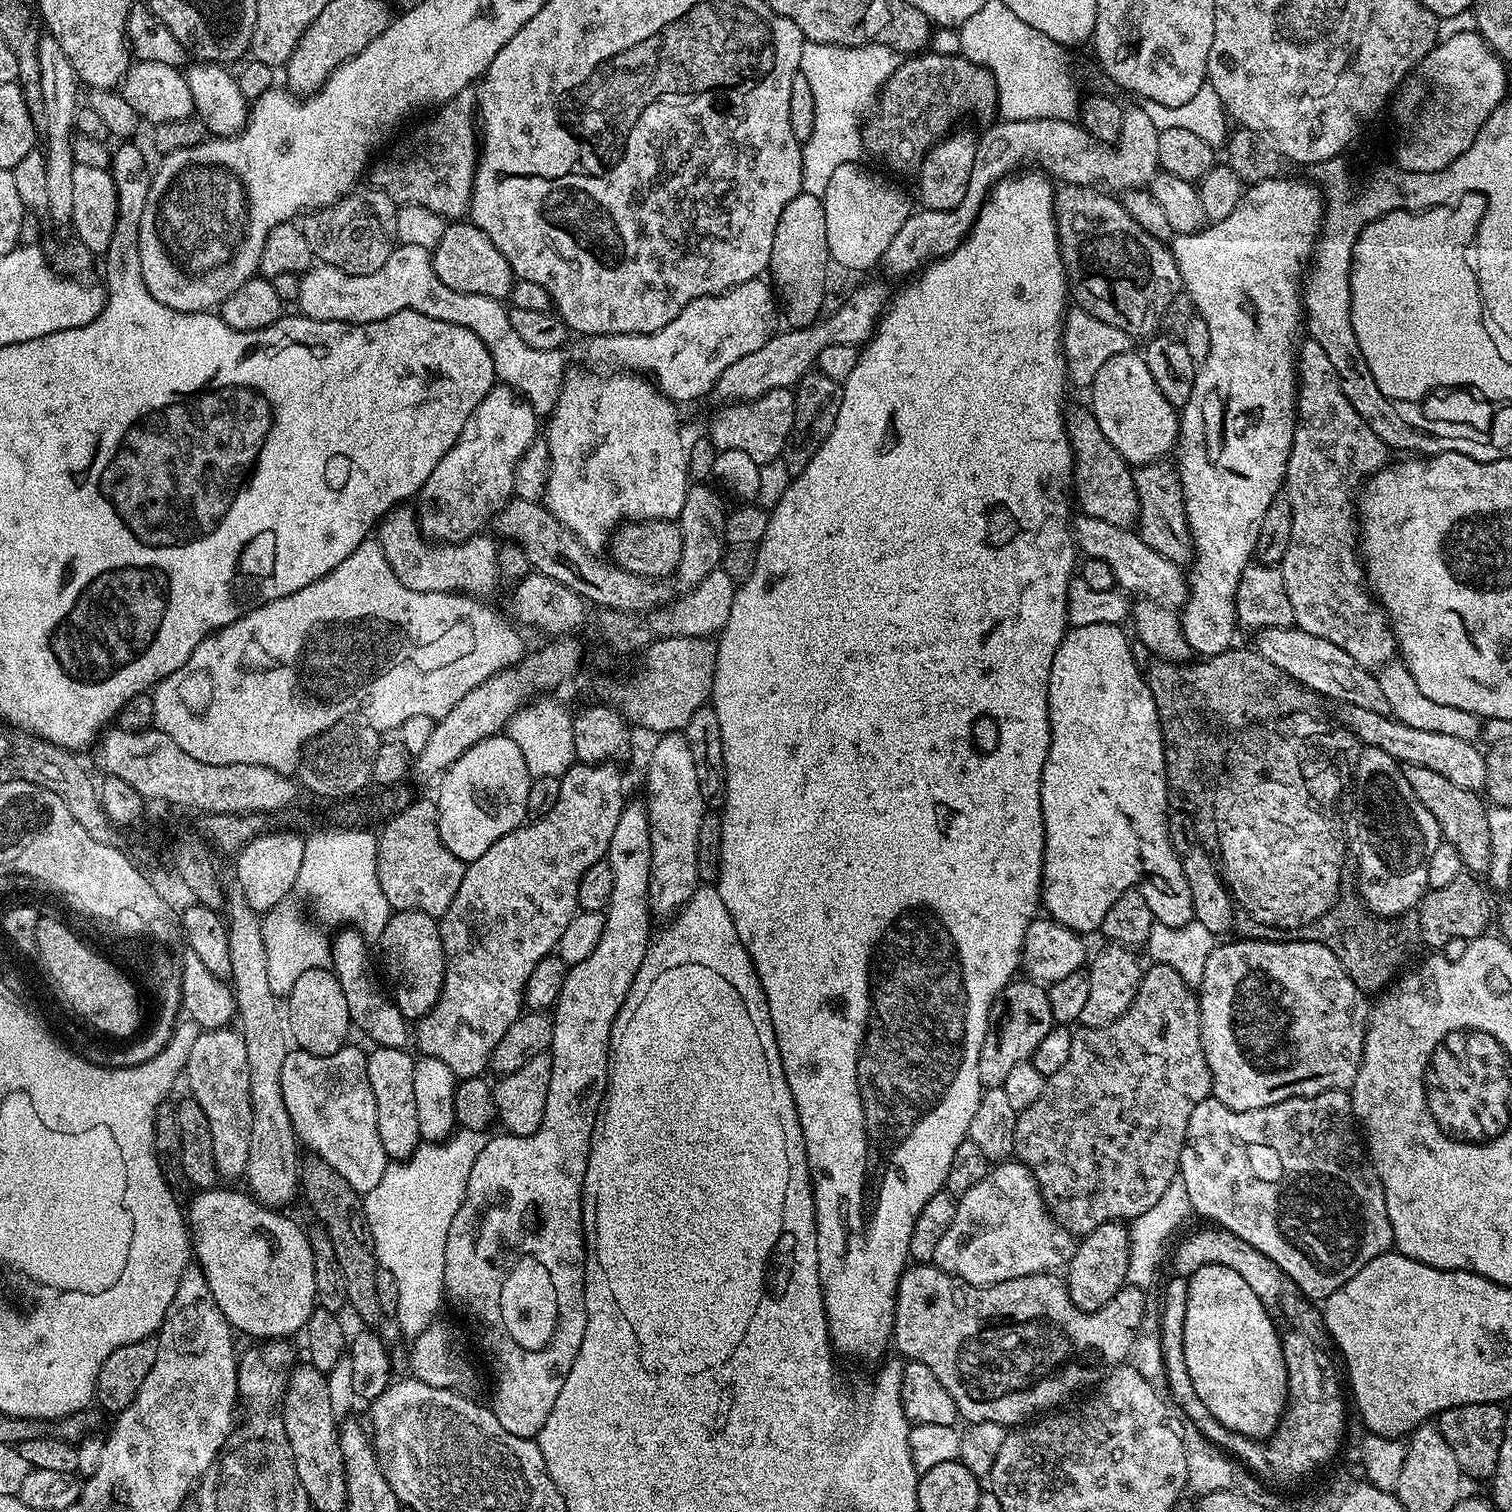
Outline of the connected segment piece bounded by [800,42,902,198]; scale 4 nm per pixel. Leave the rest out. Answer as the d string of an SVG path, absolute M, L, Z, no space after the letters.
M805 43L800 71L804 72L810 84L816 107L811 129L802 144L805 192L824 197L834 170L861 159L862 121L875 105L890 74L898 70L901 62L901 53L881 44L859 44L853 48L843 48L837 44Z

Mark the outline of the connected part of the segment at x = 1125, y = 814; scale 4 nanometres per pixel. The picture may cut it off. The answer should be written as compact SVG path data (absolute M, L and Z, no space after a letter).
M1099 624L1098 626L1069 627L1064 633L1062 642L1054 654L1054 662L1050 666L1050 686L1048 687L1048 721L1050 722L1050 750L1046 754L1046 762L1042 770L1042 818L1044 819L1044 878L1042 881L1042 908L1051 919L1057 920L1071 932L1089 934L1096 932L1106 918L1106 910L1114 906L1114 902L1128 888L1139 887L1146 896L1146 906L1150 906L1153 917L1159 923L1170 926L1186 926L1194 919L1194 904L1190 898L1190 886L1186 883L1183 859L1170 846L1168 837L1168 814L1170 801L1168 796L1168 775L1166 774L1166 758L1164 757L1164 739L1156 713L1156 703L1148 685L1145 673L1134 666L1133 655L1130 654L1130 636L1118 624Z

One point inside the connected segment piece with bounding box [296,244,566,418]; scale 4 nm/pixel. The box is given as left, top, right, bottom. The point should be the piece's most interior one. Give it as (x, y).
(407, 279)

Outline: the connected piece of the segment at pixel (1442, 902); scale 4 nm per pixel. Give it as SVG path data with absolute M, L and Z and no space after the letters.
M1465 874L1454 878L1447 886L1429 888L1419 902L1420 939L1432 950L1444 950L1447 944L1455 940L1467 942L1483 936L1489 931L1494 908L1488 905L1488 896L1484 893L1485 885L1479 884L1477 877Z

